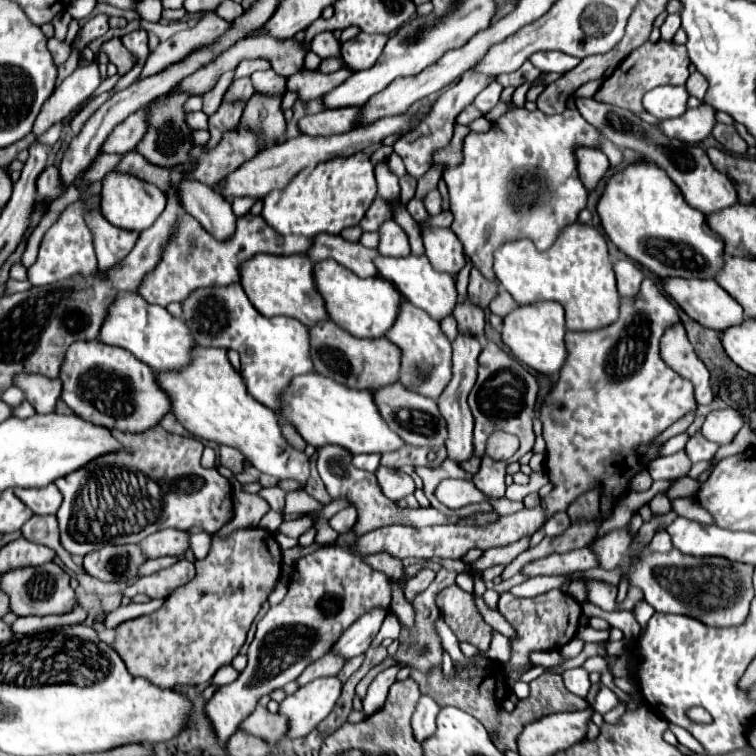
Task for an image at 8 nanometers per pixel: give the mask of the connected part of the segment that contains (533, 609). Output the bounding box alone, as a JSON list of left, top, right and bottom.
[498,589,582,673]

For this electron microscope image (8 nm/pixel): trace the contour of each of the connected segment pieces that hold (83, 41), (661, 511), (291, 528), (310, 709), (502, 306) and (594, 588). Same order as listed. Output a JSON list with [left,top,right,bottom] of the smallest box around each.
[[72,15,108,61],[650,495,672,517],[278,517,310,539],[280,677,342,739],[490,289,518,317],[580,577,616,611]]

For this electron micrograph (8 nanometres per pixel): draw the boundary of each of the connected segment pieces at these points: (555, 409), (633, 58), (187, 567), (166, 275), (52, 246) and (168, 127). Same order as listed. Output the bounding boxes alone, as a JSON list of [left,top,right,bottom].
[[540,279,696,523],[594,41,688,113],[124,559,196,599],[138,215,312,307],[28,199,98,285],[136,93,192,169]]

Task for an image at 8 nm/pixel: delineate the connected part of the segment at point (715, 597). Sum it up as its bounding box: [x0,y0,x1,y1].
[592,527,754,627]

